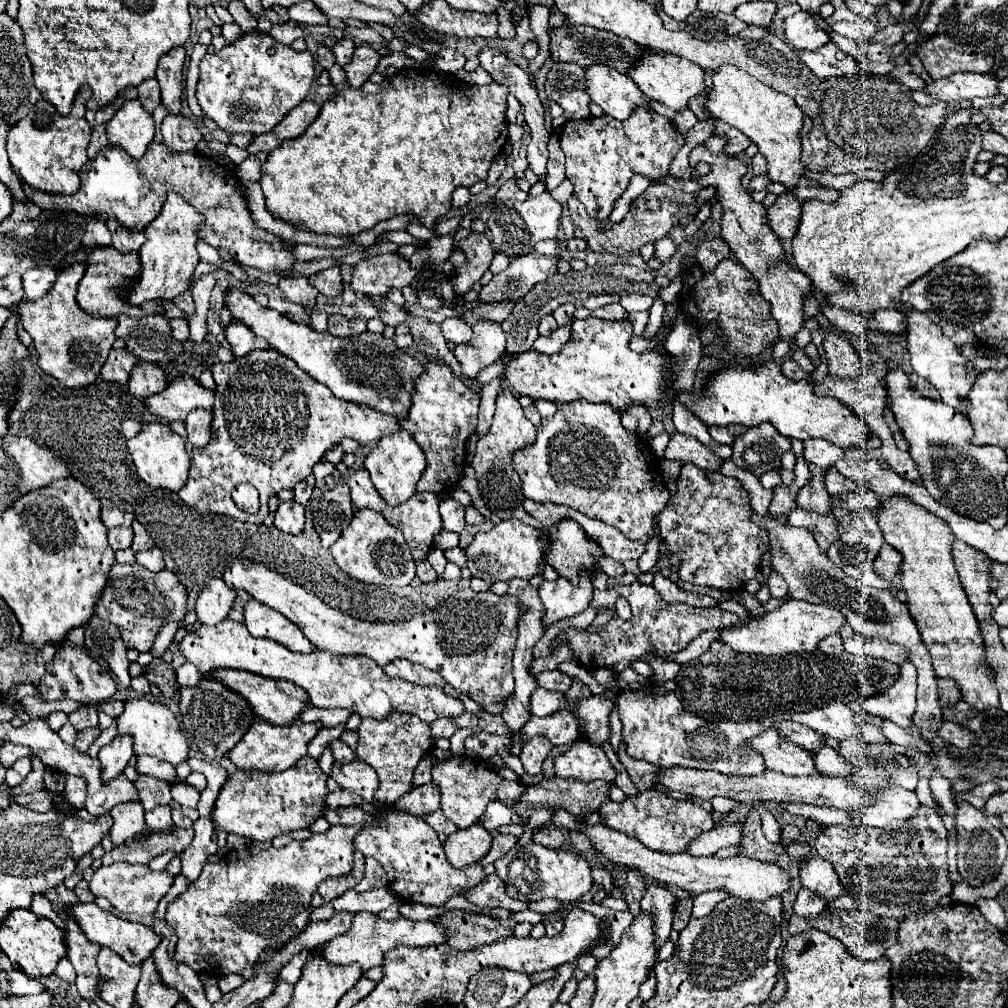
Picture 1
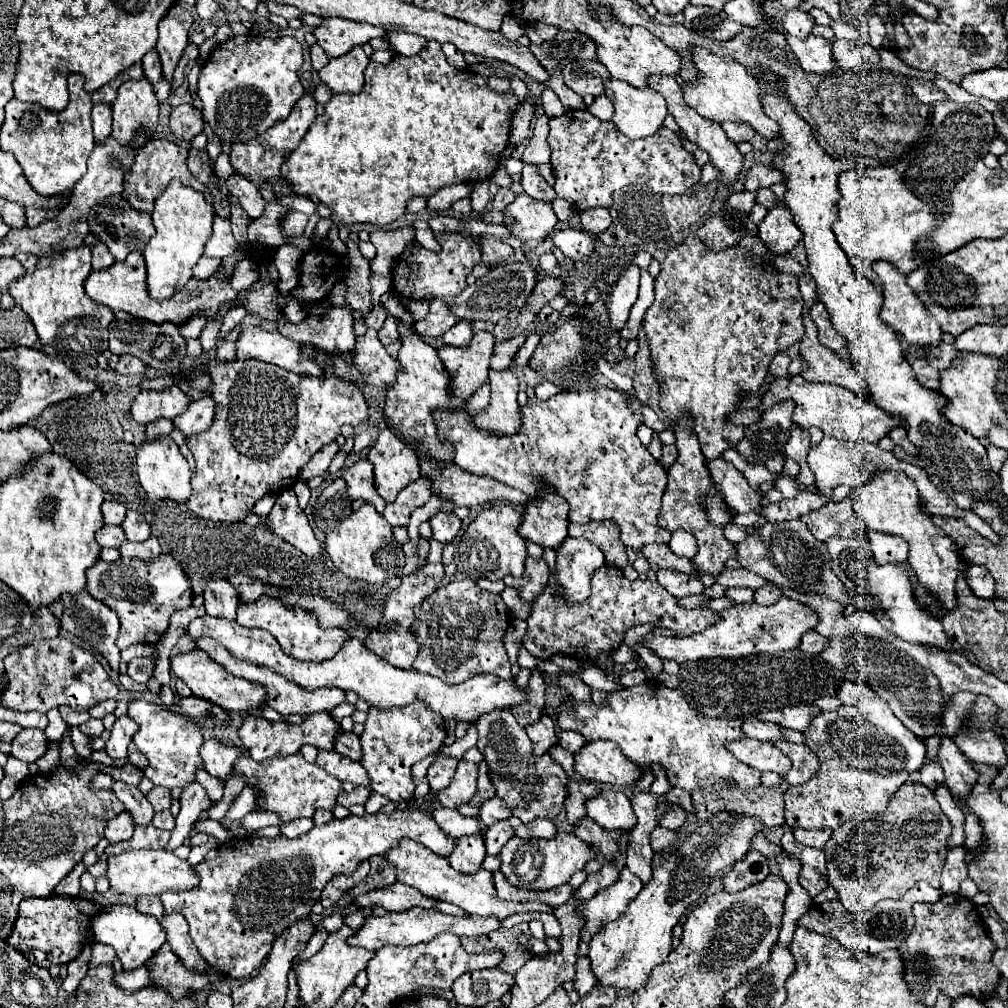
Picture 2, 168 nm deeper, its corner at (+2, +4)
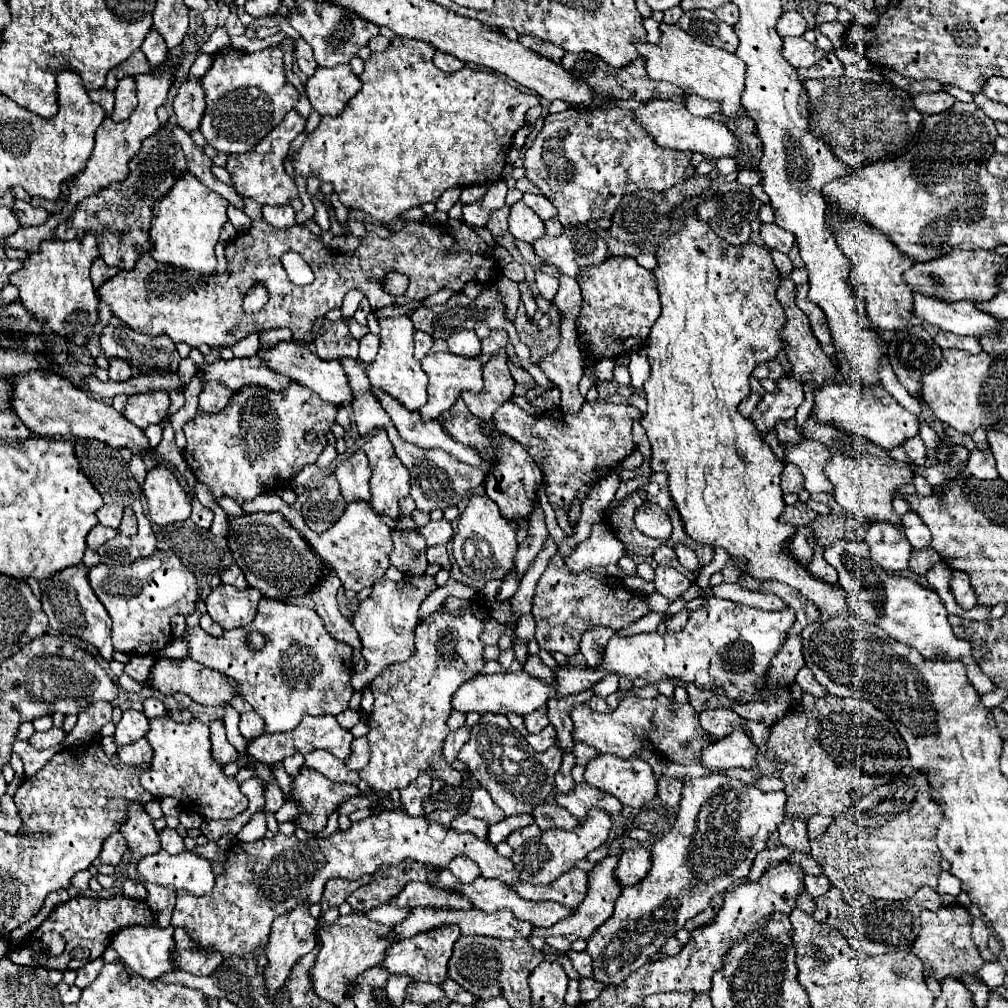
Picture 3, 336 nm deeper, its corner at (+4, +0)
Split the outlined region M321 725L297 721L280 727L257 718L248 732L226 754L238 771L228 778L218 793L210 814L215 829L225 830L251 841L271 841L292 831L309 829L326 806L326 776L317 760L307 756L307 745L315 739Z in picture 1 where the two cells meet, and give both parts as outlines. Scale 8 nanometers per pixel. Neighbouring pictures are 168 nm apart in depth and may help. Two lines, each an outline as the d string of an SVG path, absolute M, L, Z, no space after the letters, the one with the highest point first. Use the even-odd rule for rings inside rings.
M257 718L248 732L238 741L234 748L226 754L230 758L230 762L236 766L240 771L250 773L257 772L281 772L287 768L293 767L307 756L307 745L310 741L315 739L317 732L321 730L321 725L315 722L302 722L297 721L291 726L280 727L275 724L270 724L263 718Z
M304 756L293 767L281 772L250 773L238 770L228 778L218 793L218 799L210 814L215 829L225 830L251 841L271 841L292 831L309 829L326 806L326 776L317 760Z

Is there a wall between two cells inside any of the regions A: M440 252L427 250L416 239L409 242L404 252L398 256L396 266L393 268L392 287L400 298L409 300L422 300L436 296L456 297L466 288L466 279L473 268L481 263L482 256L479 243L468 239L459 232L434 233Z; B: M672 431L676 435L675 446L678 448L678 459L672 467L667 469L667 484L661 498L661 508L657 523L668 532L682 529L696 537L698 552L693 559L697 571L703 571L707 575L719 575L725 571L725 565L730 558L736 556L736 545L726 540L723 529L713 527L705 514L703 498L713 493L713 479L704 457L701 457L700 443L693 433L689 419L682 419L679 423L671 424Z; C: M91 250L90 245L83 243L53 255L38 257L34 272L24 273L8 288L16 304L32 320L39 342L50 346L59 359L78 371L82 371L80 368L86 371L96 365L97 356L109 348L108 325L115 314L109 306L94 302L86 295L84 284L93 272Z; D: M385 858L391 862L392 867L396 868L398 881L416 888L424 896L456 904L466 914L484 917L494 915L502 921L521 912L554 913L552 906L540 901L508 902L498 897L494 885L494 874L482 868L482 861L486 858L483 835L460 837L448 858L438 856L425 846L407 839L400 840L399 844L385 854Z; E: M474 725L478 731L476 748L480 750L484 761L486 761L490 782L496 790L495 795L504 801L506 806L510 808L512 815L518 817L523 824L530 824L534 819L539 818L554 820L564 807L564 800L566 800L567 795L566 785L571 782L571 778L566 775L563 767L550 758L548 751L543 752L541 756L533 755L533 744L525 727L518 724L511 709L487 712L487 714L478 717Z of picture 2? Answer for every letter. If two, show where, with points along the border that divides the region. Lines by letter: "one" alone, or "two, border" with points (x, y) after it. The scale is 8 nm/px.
A: one
B: one
C: one
D: two, border (448, 858), (447, 861), (462, 873), (474, 873), (482, 869)
E: one

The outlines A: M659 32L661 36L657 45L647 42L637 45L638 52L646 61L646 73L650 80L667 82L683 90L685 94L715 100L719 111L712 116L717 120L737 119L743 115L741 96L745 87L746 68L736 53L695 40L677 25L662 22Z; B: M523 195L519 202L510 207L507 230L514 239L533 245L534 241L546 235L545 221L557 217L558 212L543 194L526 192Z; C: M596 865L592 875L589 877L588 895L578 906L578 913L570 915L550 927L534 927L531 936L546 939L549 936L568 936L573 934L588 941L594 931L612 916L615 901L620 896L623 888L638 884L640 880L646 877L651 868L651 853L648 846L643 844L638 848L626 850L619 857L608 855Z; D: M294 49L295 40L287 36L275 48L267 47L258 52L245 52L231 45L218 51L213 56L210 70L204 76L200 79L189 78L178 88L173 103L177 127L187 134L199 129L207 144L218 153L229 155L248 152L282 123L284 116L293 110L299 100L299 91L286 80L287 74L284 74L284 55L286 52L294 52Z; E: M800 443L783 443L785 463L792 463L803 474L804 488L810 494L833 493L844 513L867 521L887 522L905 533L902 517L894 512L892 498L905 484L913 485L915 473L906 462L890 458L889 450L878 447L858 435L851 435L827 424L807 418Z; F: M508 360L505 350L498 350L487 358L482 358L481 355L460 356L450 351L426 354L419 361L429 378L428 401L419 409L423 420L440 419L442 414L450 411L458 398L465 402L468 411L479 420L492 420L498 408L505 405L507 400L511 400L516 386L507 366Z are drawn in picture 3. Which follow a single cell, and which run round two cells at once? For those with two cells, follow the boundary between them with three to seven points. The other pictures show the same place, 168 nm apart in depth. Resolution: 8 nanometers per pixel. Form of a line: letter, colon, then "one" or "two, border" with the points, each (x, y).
A: one
B: two, border (521, 200), (533, 209), (545, 220)
C: two, border (619, 857), (614, 865), (613, 876), (622, 888)
D: two, border (200, 79), (199, 82), (203, 90), (205, 106), (199, 122), (199, 128)
E: two, border (802, 438), (821, 441), (829, 449), (830, 458), (824, 474), (833, 485), (833, 492)
F: two, border (482, 358), (482, 389), (478, 393), (465, 391), (461, 397)

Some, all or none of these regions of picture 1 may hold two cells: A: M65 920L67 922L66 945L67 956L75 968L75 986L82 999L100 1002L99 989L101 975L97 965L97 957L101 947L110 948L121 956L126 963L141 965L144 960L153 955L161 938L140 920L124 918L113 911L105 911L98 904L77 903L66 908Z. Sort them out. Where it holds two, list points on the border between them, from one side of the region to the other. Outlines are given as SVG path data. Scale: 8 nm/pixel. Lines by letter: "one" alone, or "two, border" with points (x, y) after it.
A: two, border (65, 916), (68, 916), (88, 939), (94, 941), (100, 947)

